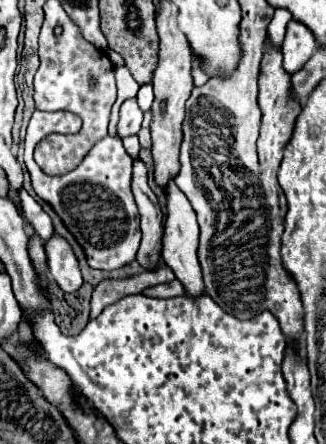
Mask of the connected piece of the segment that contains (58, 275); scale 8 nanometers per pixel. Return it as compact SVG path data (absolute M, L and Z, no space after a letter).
M53 233L53 237L45 243L45 251L47 251L47 267L55 283L65 293L77 291L83 285L83 277L77 255L69 245L69 241L59 233Z

